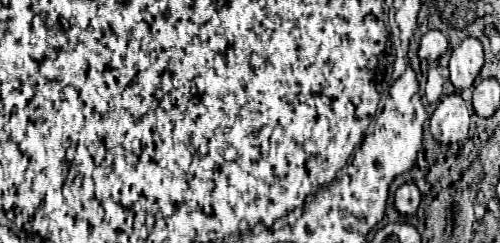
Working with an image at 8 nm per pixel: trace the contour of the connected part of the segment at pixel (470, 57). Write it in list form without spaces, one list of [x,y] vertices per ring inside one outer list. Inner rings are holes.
[[[466,38],[458,48],[452,50],[450,64],[448,64],[450,82],[454,84],[454,88],[458,90],[470,88],[476,76],[480,74],[482,64],[484,64],[482,44],[476,38]]]

